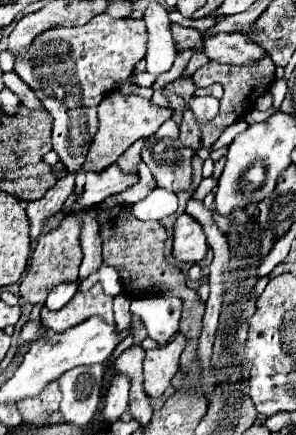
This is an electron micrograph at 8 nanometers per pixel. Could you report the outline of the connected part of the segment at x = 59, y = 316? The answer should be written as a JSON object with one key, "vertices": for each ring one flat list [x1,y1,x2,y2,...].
{"vertices":[[94,285,90,291,76,293,68,305,58,311,48,311,46,306,42,307,40,319,54,331,66,331,68,327,76,327,94,315,102,317,106,323,114,323,112,297,102,291,102,285]]}

